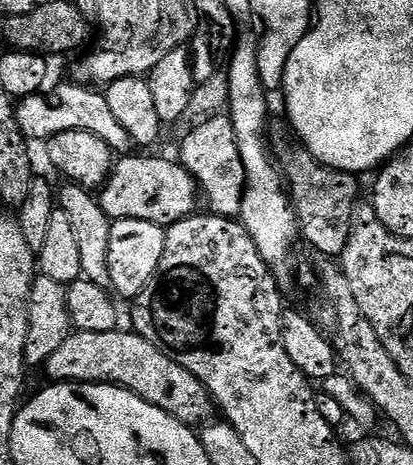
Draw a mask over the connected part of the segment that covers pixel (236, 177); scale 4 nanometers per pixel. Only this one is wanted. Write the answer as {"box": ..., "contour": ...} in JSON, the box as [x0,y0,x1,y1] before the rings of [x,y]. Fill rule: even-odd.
{"box":[177,119,244,218],"contour":[[[230,119],[223,121],[219,135],[213,139],[213,149],[209,151],[189,151],[193,148],[206,145],[206,133],[214,128],[214,122],[201,123],[188,137],[182,138],[180,153],[177,160],[184,169],[189,170],[191,178],[196,183],[198,192],[207,200],[207,205],[212,214],[217,217],[238,218],[244,193],[244,163],[241,161],[240,148],[237,147],[237,135]]]}

